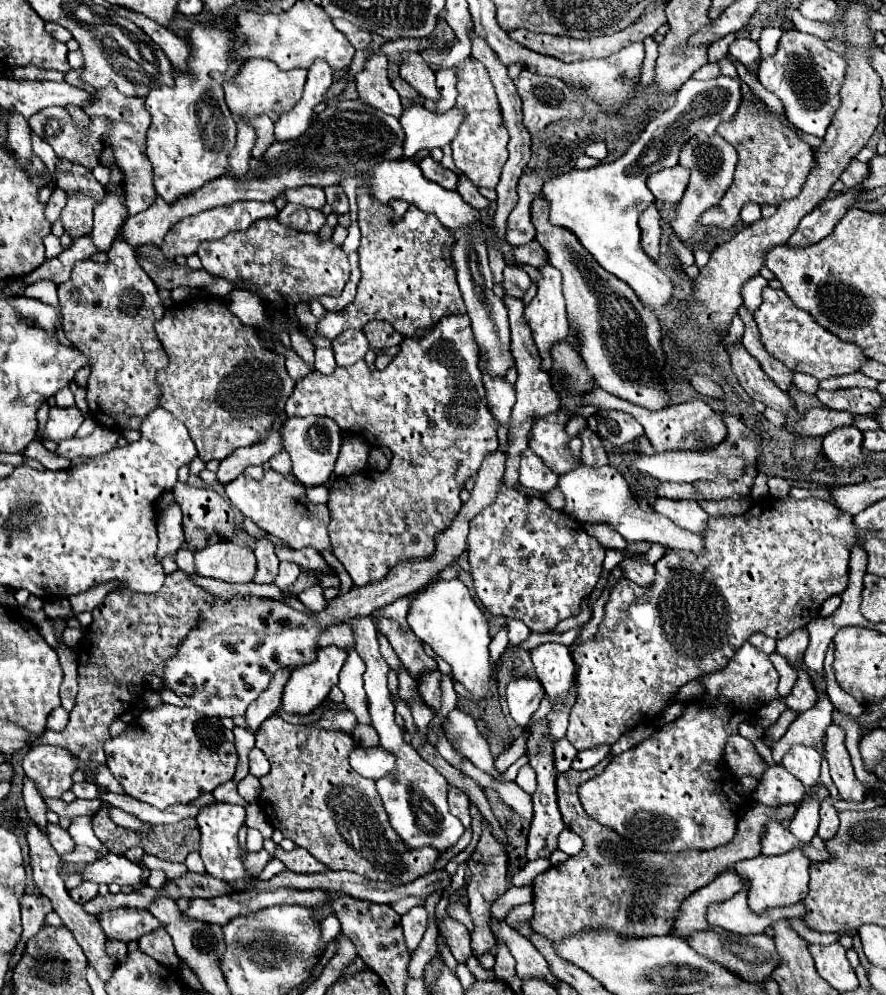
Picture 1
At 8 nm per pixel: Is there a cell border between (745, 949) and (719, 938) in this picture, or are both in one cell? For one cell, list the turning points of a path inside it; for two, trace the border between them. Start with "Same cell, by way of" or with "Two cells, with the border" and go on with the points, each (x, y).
Same cell, by way of (732, 945)

